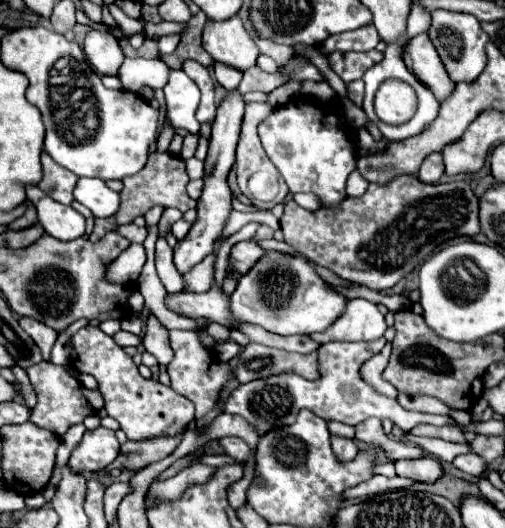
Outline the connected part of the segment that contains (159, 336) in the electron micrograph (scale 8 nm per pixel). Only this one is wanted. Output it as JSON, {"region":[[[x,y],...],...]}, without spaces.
{"region":[[[155,314],[147,316],[147,328],[145,328],[145,338],[143,346],[147,352],[151,352],[159,364],[169,364],[171,362],[171,346],[169,346],[169,330],[155,318]]]}

